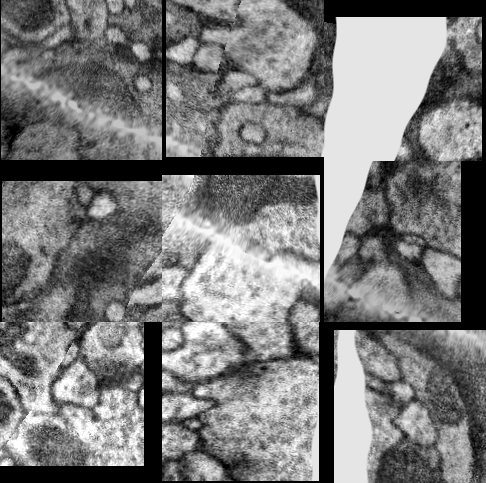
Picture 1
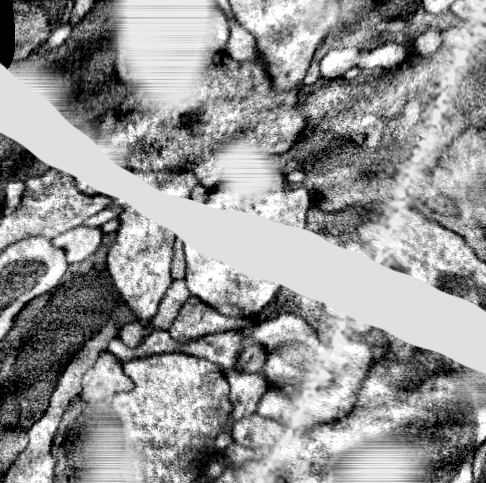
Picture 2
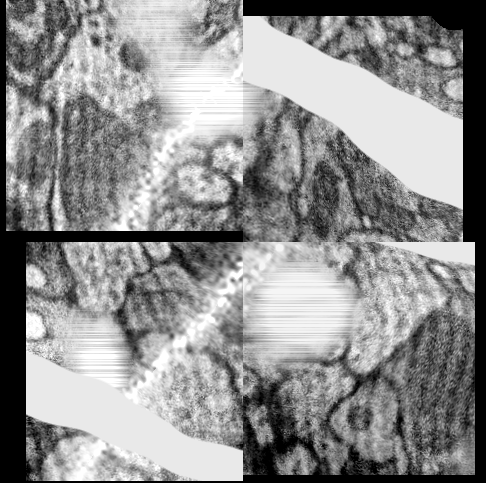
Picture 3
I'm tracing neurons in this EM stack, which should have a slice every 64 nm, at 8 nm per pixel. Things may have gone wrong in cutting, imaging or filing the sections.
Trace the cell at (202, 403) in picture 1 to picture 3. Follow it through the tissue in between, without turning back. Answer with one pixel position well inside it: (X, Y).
(197, 185)

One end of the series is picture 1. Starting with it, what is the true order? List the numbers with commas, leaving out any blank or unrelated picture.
1, 2, 3

